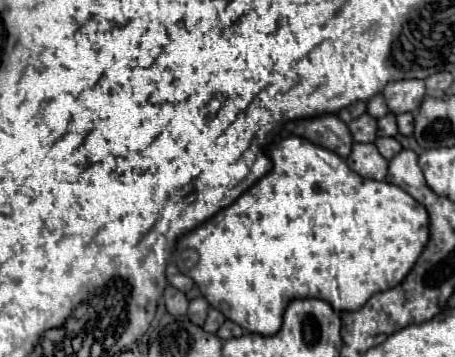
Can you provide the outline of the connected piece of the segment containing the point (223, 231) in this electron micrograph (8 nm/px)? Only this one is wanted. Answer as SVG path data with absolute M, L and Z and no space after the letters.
M286 137L282 141L274 141L274 143L266 145L266 153L272 161L272 169L270 169L272 173L268 171L256 185L252 185L246 193L242 193L232 205L224 207L220 213L216 213L216 217L210 217L208 221L204 221L204 225L198 225L196 229L184 233L176 241L176 249L174 249L176 259L174 261L176 261L178 269L184 275L194 279L194 283L200 287L202 295L206 297L206 301L212 307L216 307L226 319L232 319L234 323L238 323L240 327L244 327L250 333L274 335L280 329L284 309L292 299L316 297L316 299L328 301L336 311L356 311L368 301L368 297L372 297L378 291L396 287L408 275L408 271L414 267L416 259L420 257L422 249L428 243L428 213L414 197L410 197L404 189L400 189L394 183L362 179L358 173L352 173L352 169L348 169L346 161L342 157L338 157L336 153L332 153L324 147L318 147L302 137Z

